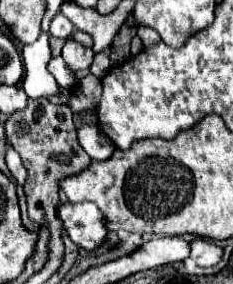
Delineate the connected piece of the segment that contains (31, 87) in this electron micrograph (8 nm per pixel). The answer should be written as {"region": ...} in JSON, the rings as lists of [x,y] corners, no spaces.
{"region":[[[42,33],[36,43],[22,47],[24,61],[24,79],[22,87],[28,97],[48,97],[58,93],[58,83],[46,69],[50,61],[50,43],[48,33]]]}

